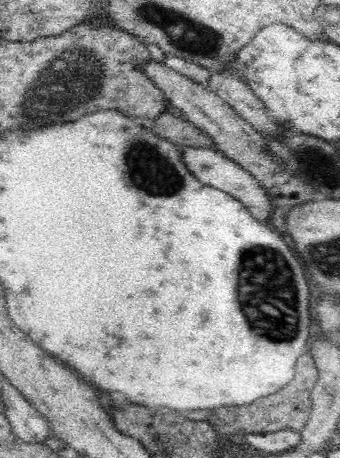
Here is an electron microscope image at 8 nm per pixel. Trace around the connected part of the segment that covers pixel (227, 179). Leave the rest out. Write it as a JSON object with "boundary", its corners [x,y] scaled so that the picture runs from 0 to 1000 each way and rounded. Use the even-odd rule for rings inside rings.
{"boundary":[[[532,319],[532,347],[576,391],[606,404],[650,413],[674,421],[688,434],[709,439],[759,483],[794,474],[794,461],[803,461],[809,452],[794,448],[797,434],[788,430],[785,417],[756,391],[741,386],[735,376],[712,367],[706,358],[671,347],[635,321]]]}

